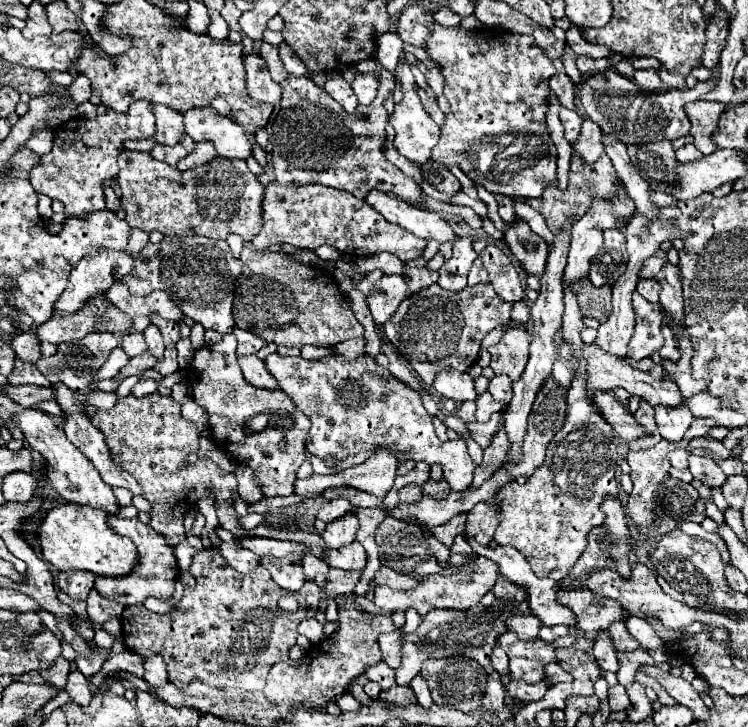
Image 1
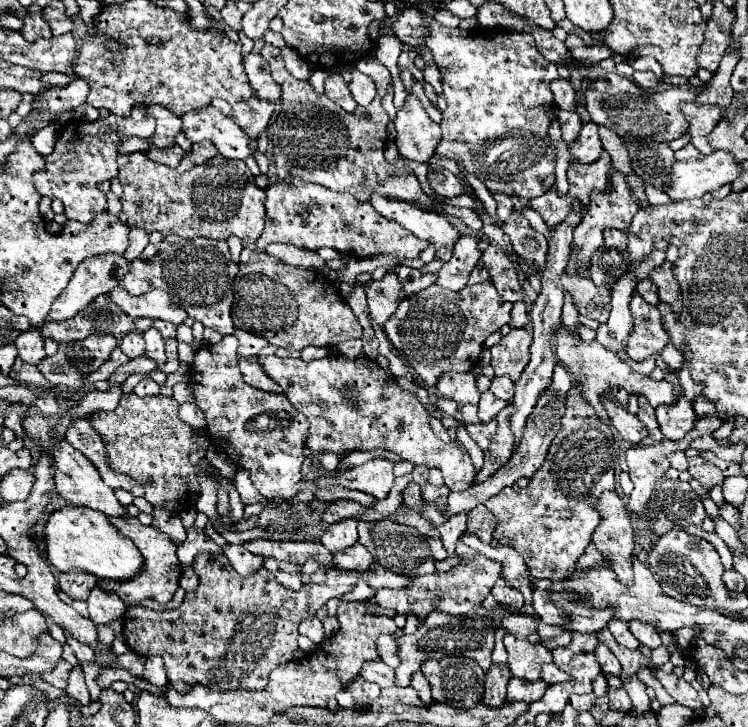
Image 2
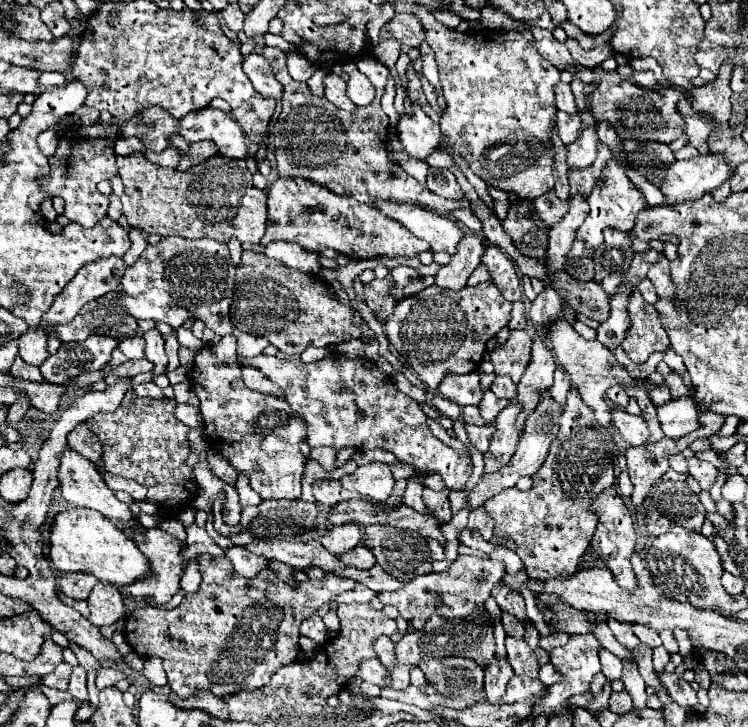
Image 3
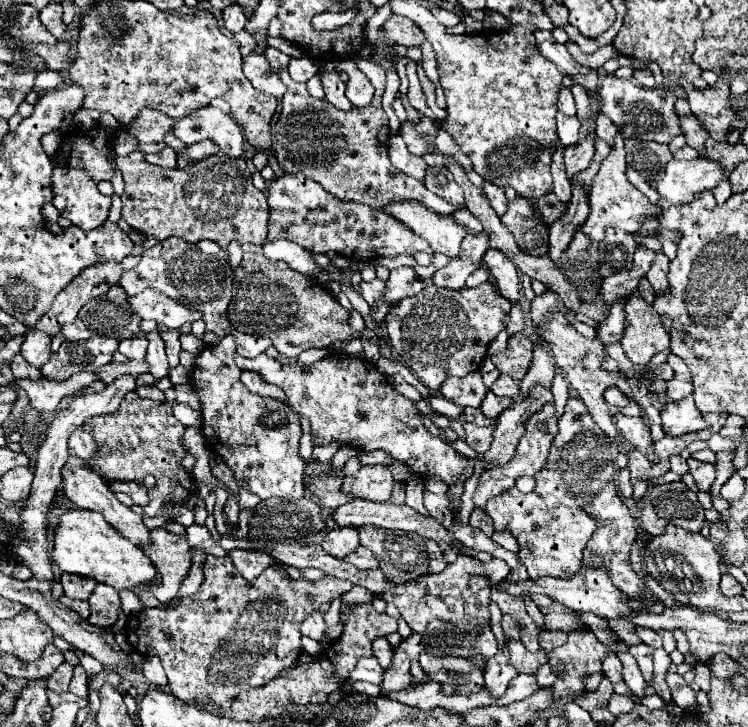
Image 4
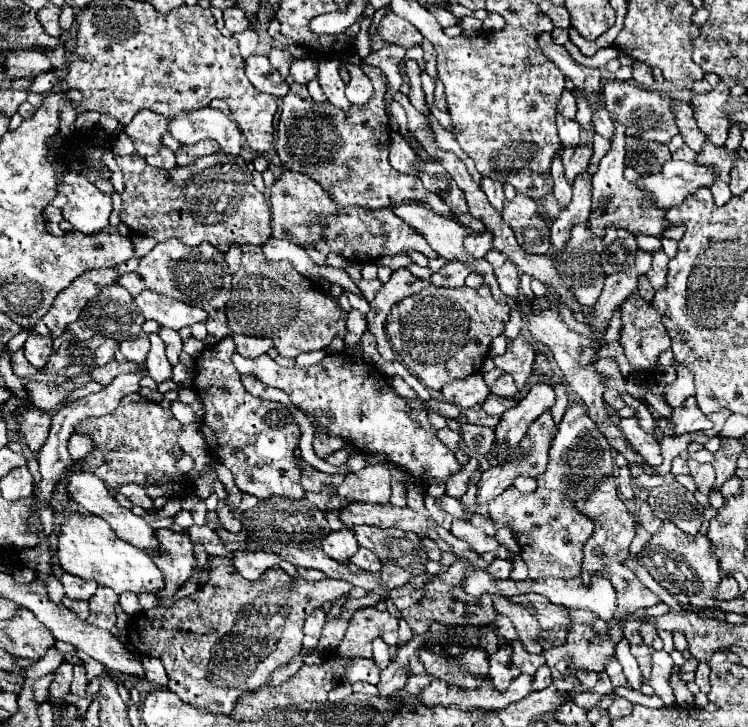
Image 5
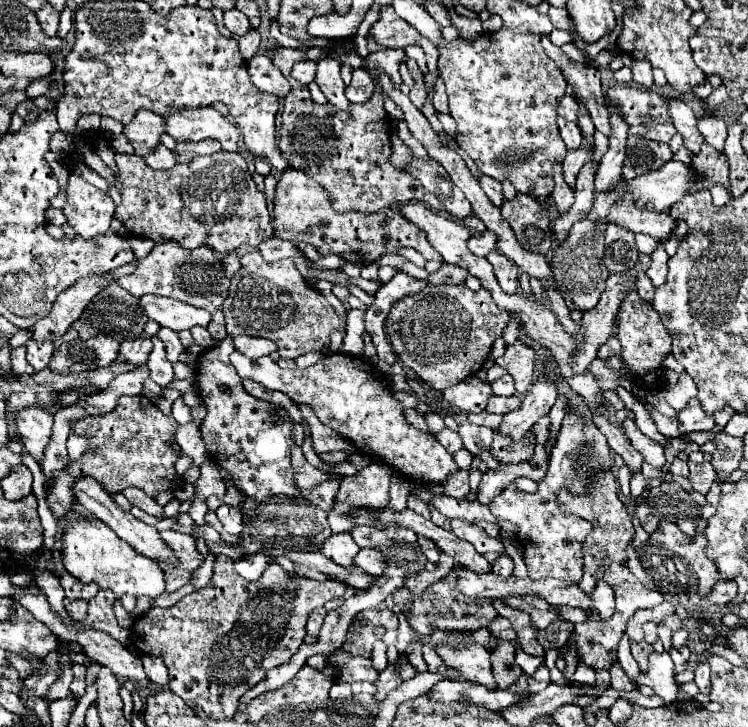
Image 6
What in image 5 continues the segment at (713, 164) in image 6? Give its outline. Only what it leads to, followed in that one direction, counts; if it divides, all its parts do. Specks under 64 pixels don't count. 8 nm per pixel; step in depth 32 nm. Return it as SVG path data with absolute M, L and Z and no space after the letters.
M710 142L702 146L702 152L696 156L696 164L708 164L708 168L716 168L716 180L722 180L728 184L730 180L730 168L732 168L732 154L728 154L724 148L718 148Z

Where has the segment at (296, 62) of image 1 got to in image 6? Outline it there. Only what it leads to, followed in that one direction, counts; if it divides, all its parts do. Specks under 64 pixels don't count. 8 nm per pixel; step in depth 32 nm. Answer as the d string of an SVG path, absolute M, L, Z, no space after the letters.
M298 62L294 68L292 68L292 76L302 82L302 84L310 84L314 80L314 74L316 74L316 62Z

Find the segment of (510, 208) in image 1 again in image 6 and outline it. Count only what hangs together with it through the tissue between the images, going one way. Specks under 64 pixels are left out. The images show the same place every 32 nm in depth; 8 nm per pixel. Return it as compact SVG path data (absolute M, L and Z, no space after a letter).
M480 174L480 176L478 176L478 182L480 182L482 190L486 192L486 196L488 196L488 198L490 198L490 200L492 200L496 206L500 206L500 204L502 204L502 200L504 200L500 182L496 182L496 180L492 180L492 178L484 176L484 174Z

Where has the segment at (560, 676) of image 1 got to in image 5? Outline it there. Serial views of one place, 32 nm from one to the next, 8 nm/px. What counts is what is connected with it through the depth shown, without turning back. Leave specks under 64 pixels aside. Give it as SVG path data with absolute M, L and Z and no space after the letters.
M544 664L536 670L534 674L534 682L532 682L532 690L544 690L546 686L552 684L552 676L550 676L550 668Z

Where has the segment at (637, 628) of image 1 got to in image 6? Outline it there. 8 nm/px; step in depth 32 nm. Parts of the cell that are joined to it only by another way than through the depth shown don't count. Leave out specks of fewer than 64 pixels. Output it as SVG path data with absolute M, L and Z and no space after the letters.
M648 622L643 625L644 639L651 645L653 645L655 651L661 653L664 651L663 644L659 639L657 632L657 624L653 622Z

